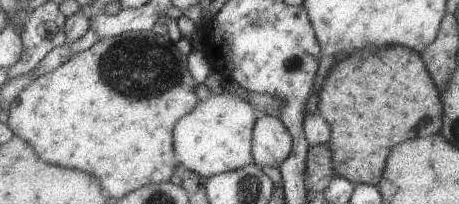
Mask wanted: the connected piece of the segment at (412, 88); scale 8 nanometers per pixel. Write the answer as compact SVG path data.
M403 46L380 47L373 50L367 48L339 62L331 70L323 90L319 92L321 98L318 110L321 110L325 120L331 124L332 137L329 144L333 151L333 164L339 176L348 178L356 185L367 183L379 186L384 177L387 158L397 144L417 136L431 136L441 132L443 126L441 94L421 56L422 53L419 51Z

